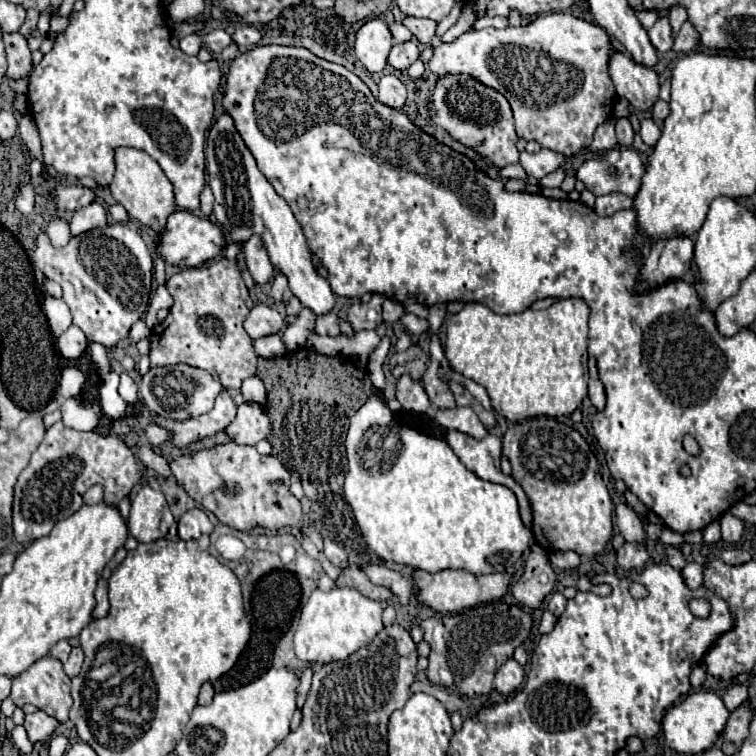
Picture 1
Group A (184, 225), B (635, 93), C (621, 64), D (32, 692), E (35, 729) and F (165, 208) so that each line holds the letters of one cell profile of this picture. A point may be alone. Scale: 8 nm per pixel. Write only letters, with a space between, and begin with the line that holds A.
A
B C
D
E
F

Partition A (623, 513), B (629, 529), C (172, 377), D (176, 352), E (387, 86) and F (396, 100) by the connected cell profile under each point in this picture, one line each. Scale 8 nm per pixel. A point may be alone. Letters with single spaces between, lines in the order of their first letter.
A B
C
D
E F

